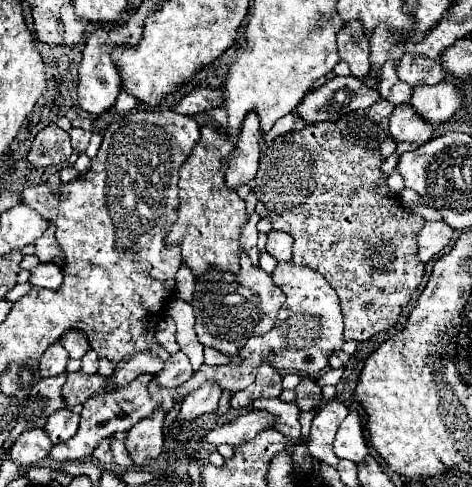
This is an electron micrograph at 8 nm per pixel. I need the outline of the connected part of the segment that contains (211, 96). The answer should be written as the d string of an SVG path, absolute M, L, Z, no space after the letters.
M195 88L191 94L187 94L173 110L177 114L199 114L199 112L207 112L211 108L221 108L223 106L223 90L211 90L211 88Z

